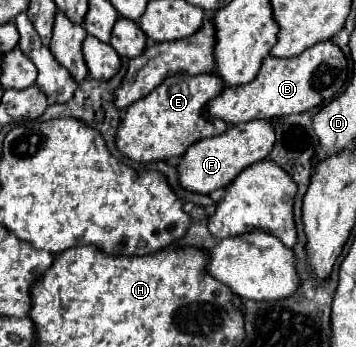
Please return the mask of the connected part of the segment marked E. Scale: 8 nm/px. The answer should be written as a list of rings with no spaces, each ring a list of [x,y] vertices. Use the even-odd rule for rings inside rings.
[[[215,73],[203,75],[173,75],[163,81],[161,87],[153,89],[147,97],[133,103],[125,115],[123,125],[117,133],[117,147],[135,161],[163,161],[179,159],[185,155],[187,147],[207,139],[211,135],[223,135],[229,129],[229,123],[217,117],[207,115],[207,105],[211,99],[219,97],[225,91],[225,83]]]

